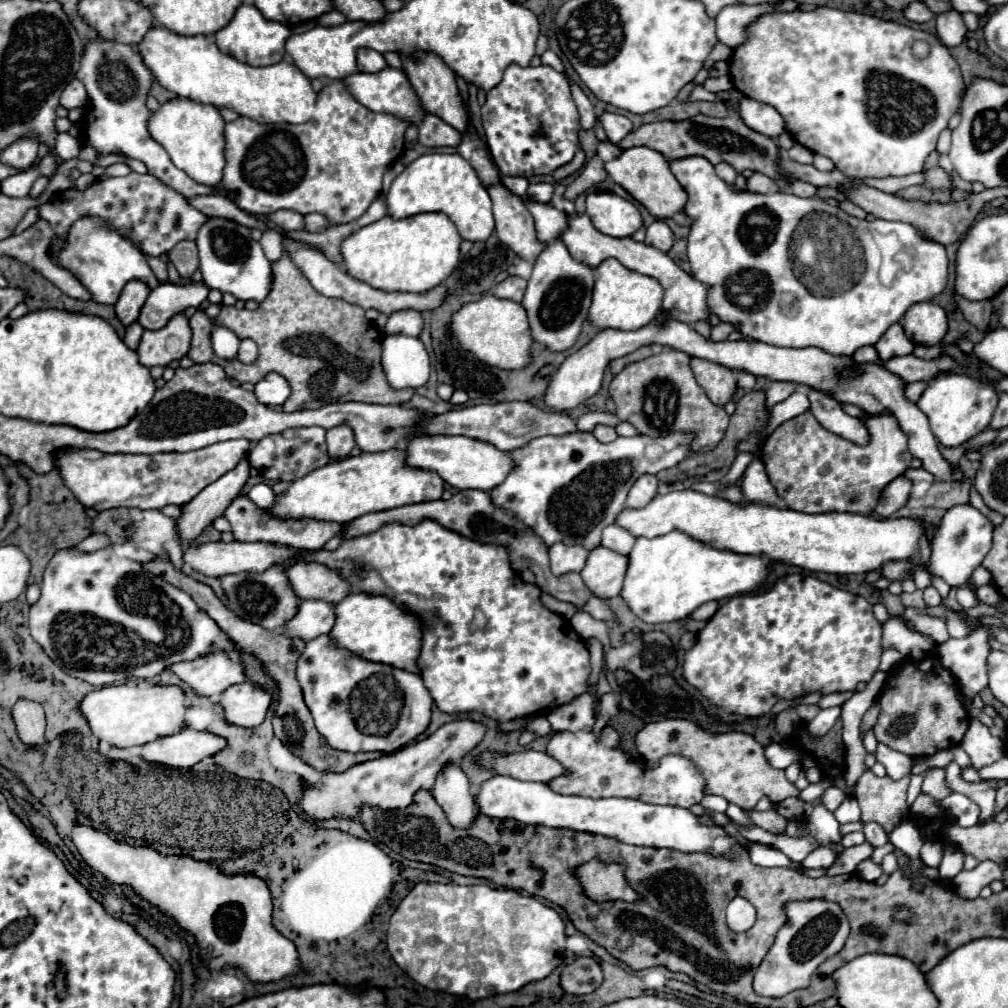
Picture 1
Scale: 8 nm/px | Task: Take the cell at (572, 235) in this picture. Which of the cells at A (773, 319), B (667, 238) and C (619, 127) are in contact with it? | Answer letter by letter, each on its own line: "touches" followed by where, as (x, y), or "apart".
A: touches (708, 290)
B: touches (655, 247)
C: apart

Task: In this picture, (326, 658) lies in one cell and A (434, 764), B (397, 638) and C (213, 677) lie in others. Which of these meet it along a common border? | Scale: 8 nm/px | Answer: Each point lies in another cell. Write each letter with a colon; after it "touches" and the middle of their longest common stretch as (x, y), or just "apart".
A: touches (398, 749)
B: touches (367, 659)
C: apart

